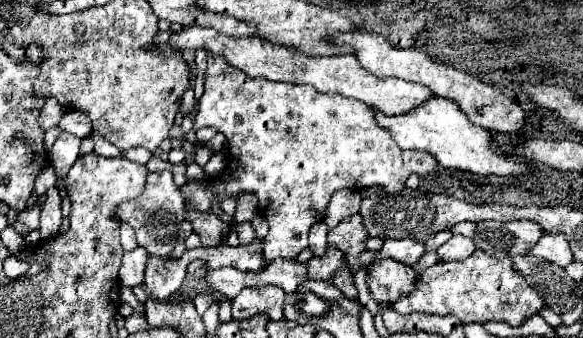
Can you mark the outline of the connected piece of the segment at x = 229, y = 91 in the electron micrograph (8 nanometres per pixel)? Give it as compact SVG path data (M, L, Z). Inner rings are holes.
M208 52L208 68L206 68L206 74L204 74L204 94L200 98L200 110L196 114L196 122L194 122L194 130L198 128L204 128L204 126L212 126L216 128L218 132L222 132L226 136L226 146L228 146L228 154L226 154L226 170L220 174L220 186L210 186L210 178L202 180L202 182L188 182L180 188L184 200L200 214L204 212L210 212L212 210L212 200L216 198L218 202L224 202L226 198L238 198L242 192L252 192L258 196L260 200L260 212L264 214L264 218L268 220L268 226L270 226L270 232L268 236L264 238L264 258L270 262L270 260L276 260L276 258L296 258L296 254L300 250L304 250L308 246L308 230L312 224L318 222L318 218L324 216L326 212L326 206L328 206L328 200L330 196L340 190L340 188L350 188L350 190L364 190L364 188L372 188L372 186L380 186L384 188L388 194L396 194L404 188L404 182L408 180L410 174L418 174L418 176L426 176L430 172L436 172L440 166L438 162L428 154L428 152L420 152L420 150L402 150L394 140L392 140L392 134L388 128L382 128L376 118L374 118L374 112L370 106L366 106L364 102L358 102L358 100L352 100L352 98L346 98L346 96L340 96L340 94L322 94L318 90L314 90L312 86L296 86L296 84L288 84L288 82L270 82L270 80L264 80L264 78L250 78L248 74L240 72L238 68L234 68L232 64L228 64L224 60L224 56L218 56L218 54L210 54Z

